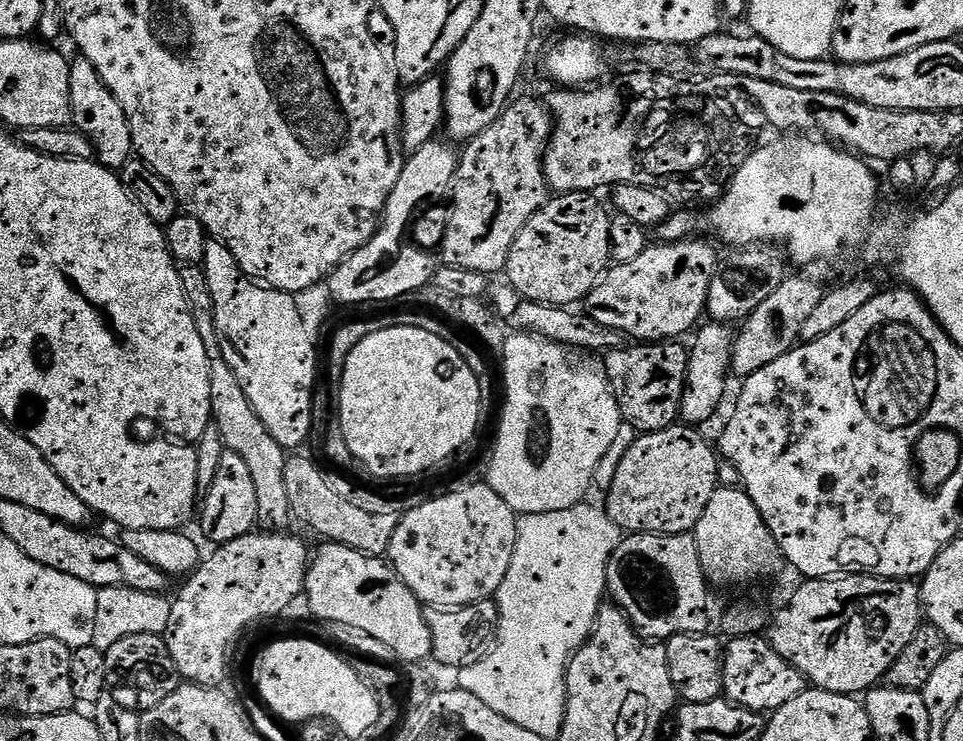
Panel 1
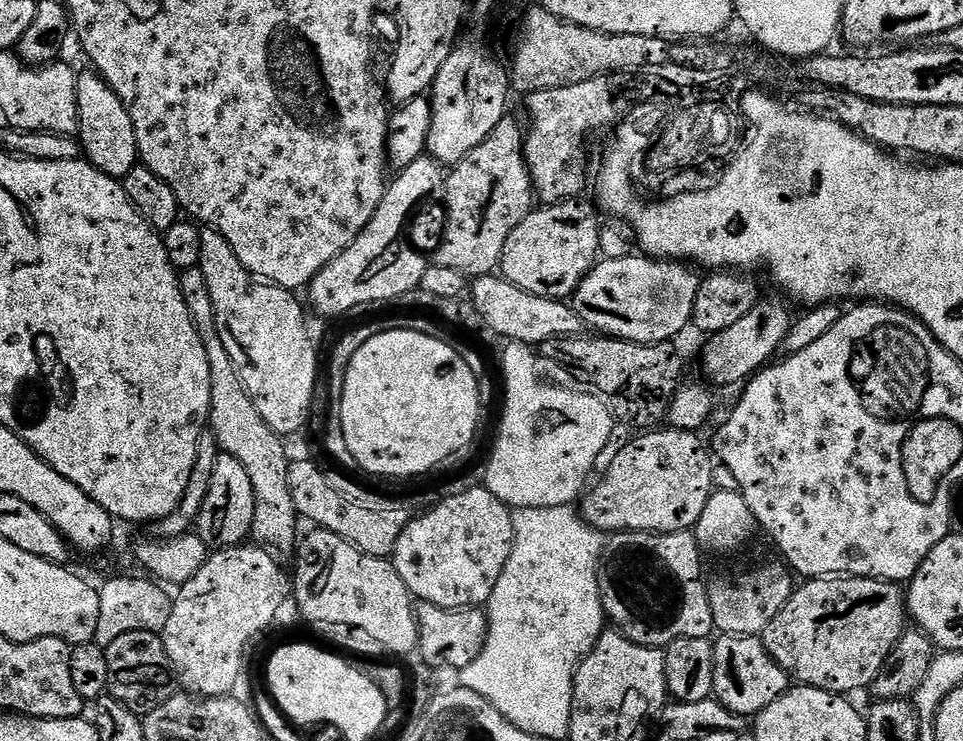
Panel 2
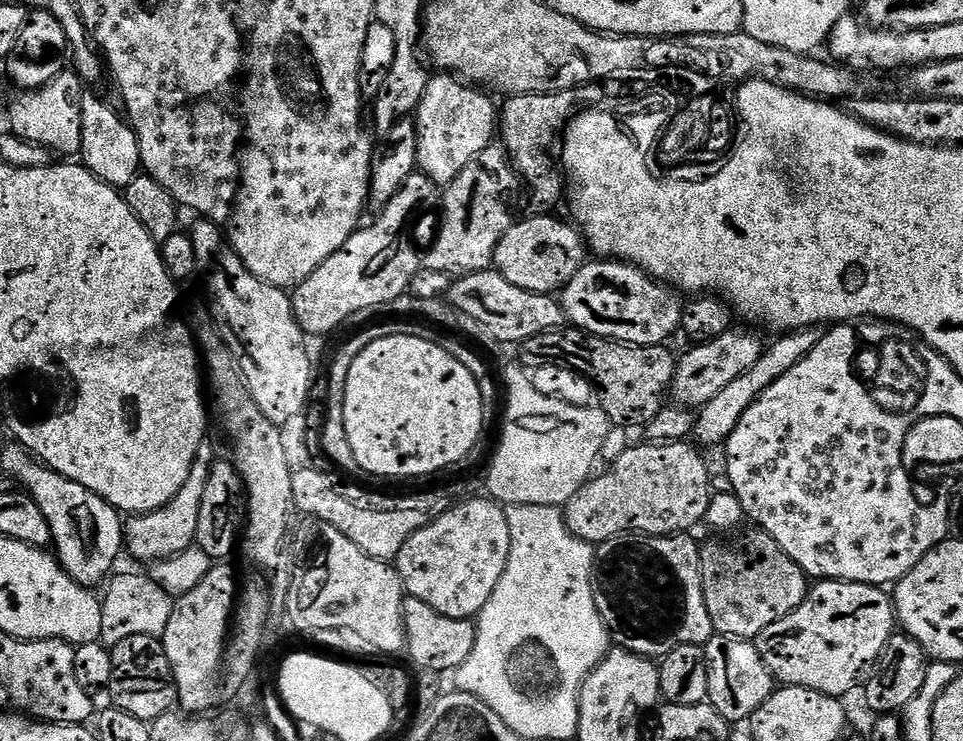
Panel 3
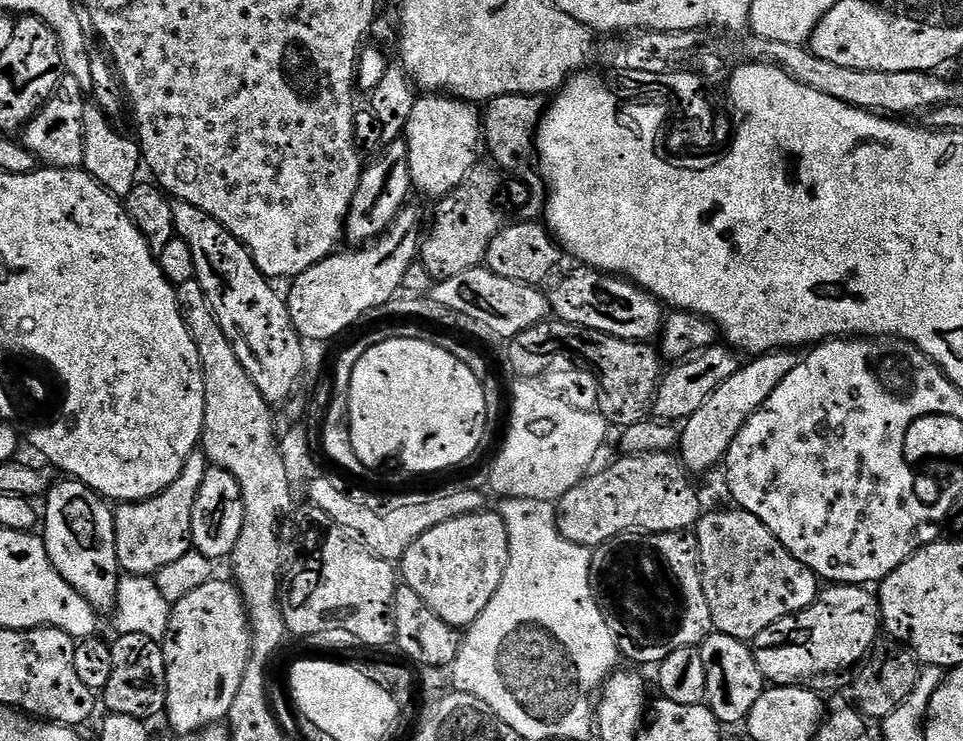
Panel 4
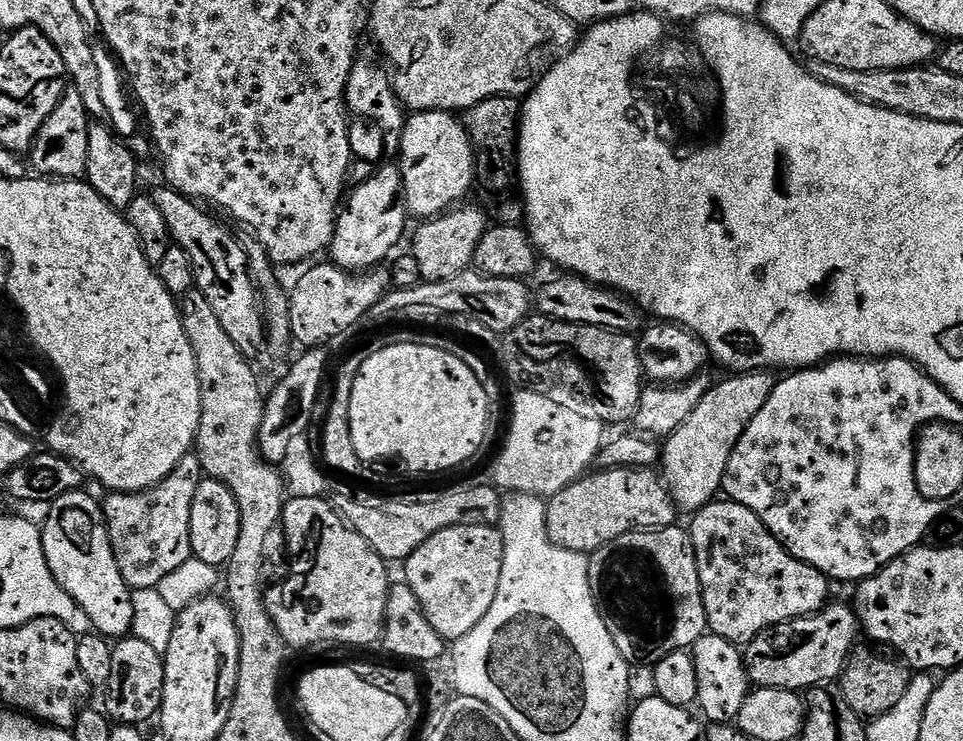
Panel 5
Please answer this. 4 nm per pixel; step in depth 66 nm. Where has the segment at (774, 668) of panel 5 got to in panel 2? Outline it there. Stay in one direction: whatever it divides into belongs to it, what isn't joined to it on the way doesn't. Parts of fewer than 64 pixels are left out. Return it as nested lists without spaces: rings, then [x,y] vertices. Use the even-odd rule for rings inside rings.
[[[849,575],[839,578],[808,578],[801,584],[804,585],[801,588],[799,585],[793,591],[786,606],[778,614],[778,618],[774,618],[774,622],[770,622],[770,626],[766,626],[763,630],[762,639],[770,658],[774,658],[774,662],[778,662],[778,666],[782,666],[782,670],[786,670],[793,681],[810,688],[821,688],[837,694],[853,694],[852,692],[858,691],[859,688],[867,689],[878,678],[886,658],[892,653],[898,638],[906,630],[906,596],[901,585],[891,580],[869,580],[866,576]]]

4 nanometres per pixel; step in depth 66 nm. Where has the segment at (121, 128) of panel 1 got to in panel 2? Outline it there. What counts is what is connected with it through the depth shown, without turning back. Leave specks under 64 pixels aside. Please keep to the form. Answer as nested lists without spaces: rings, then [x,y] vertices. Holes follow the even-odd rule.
[[[95,70],[87,71],[81,71],[76,77],[78,118],[80,119],[78,139],[82,156],[89,164],[102,170],[102,174],[123,181],[124,176],[130,174],[130,170],[138,167],[140,160],[138,138],[134,134],[134,122],[126,106],[118,98],[118,94],[104,81],[103,76]]]

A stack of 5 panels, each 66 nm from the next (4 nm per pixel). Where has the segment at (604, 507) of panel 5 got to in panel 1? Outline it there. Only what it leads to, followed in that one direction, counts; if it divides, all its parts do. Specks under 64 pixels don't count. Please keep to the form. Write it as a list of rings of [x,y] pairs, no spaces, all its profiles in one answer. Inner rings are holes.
[[[673,426],[663,428],[661,432],[645,432],[637,435],[633,445],[623,455],[617,474],[606,491],[608,516],[625,533],[652,532],[656,536],[673,536],[683,532],[691,533],[698,526],[702,510],[706,510],[710,498],[714,498],[720,484],[718,470],[721,465],[717,449],[713,445],[711,448],[700,432],[703,431],[692,426]]]

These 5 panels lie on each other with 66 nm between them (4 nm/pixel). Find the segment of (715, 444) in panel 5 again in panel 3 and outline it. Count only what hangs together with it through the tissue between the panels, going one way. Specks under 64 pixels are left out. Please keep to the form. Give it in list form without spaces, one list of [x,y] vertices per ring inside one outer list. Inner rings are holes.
[[[819,327],[802,328],[798,332],[777,335],[773,339],[776,341],[765,347],[758,362],[754,362],[754,366],[750,366],[750,370],[746,370],[746,374],[742,374],[742,378],[730,382],[730,386],[726,386],[726,390],[720,391],[716,397],[710,398],[710,402],[706,402],[704,407],[699,409],[696,417],[695,439],[700,439],[701,445],[723,445],[724,441],[730,438],[730,434],[734,434],[734,426],[738,426],[738,418],[742,418],[742,414],[746,414],[750,405],[770,386],[774,386],[774,382],[778,382],[778,378],[782,378],[782,374],[786,374],[786,370],[794,370],[794,366],[798,366],[798,362],[802,362],[802,358],[806,358],[806,354],[810,354],[810,350],[814,350],[814,346],[818,346],[821,335]]]

